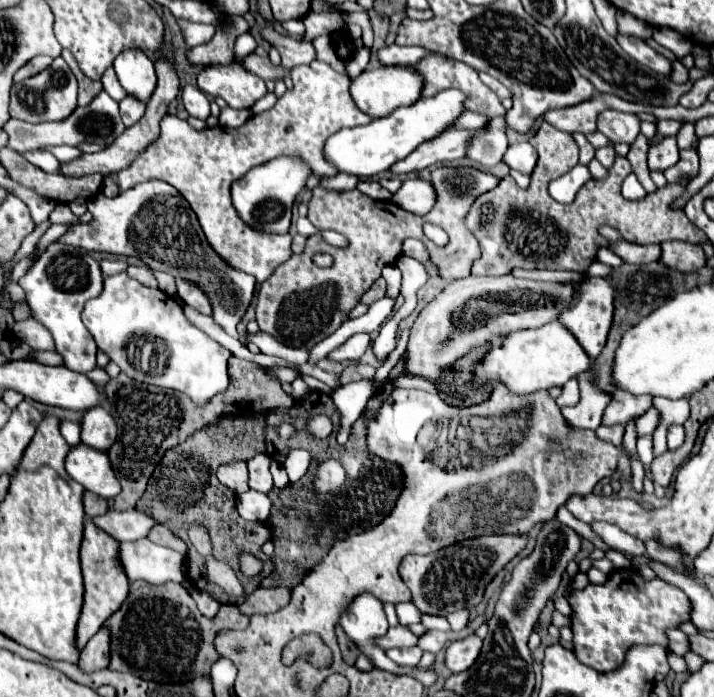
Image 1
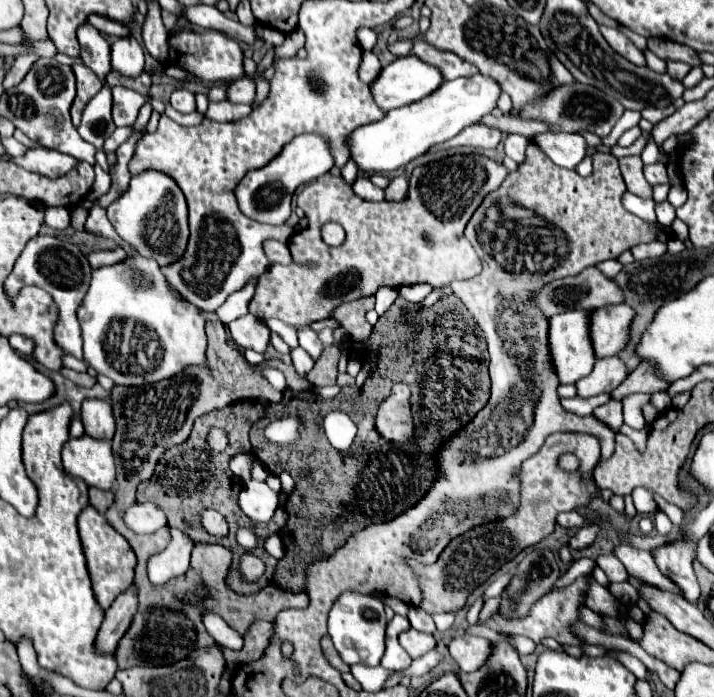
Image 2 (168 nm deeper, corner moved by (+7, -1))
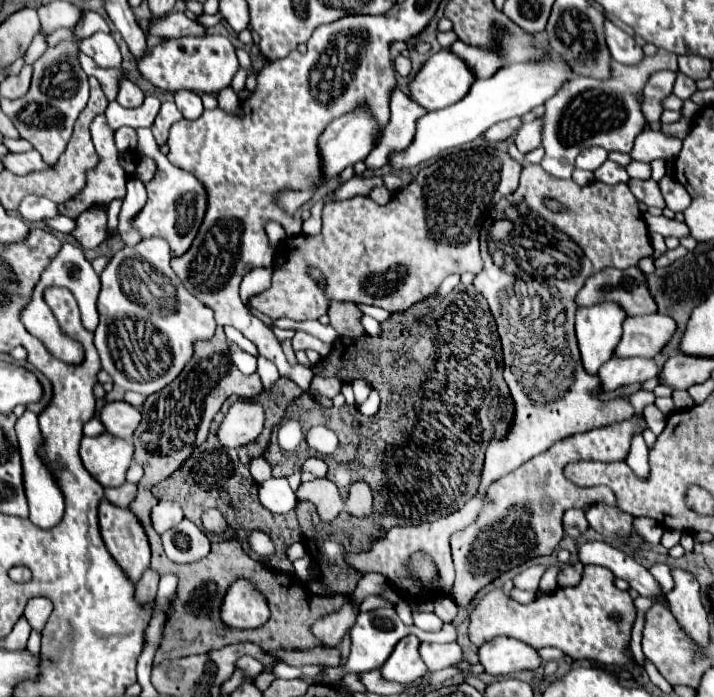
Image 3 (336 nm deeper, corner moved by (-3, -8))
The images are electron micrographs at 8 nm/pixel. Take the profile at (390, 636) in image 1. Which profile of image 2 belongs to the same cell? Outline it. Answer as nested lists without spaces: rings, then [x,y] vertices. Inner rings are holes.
[[[407,630],[407,632],[401,632],[399,644],[409,652],[411,658],[419,658],[425,652],[433,650],[437,640],[435,640],[433,634],[425,634],[425,632],[417,632],[417,630]]]

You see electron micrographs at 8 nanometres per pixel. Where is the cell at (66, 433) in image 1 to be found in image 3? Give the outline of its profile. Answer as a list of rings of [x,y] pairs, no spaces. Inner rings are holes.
[[[93,417],[93,419],[89,419],[85,425],[83,425],[83,433],[85,435],[101,435],[105,431],[105,427],[103,427],[103,423],[101,423],[101,419],[99,417]]]

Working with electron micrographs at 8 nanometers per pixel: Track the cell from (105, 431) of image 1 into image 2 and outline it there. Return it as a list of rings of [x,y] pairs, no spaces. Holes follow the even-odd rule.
[[[85,400],[81,406],[81,422],[85,434],[99,440],[111,440],[115,432],[115,418],[107,400]],[[99,402],[99,404],[95,404]]]

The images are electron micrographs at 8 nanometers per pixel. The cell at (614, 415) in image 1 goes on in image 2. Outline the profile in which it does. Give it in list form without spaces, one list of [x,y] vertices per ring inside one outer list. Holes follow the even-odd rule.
[[[639,364],[625,378],[625,382],[621,382],[621,386],[611,392],[611,398],[623,400],[629,394],[653,394],[653,392],[661,392],[661,390],[667,390],[667,388],[669,388],[669,384],[665,380],[657,378],[647,364]]]

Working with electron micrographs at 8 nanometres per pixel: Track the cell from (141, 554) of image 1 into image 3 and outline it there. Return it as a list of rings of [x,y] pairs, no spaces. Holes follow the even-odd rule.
[[[183,519],[177,527],[165,531],[161,537],[167,557],[175,563],[193,563],[205,557],[211,545],[207,535],[189,519]]]

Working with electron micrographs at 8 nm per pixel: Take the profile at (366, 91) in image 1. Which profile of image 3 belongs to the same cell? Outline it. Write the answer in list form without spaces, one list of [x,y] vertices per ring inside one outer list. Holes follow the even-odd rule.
[[[441,49],[439,53],[429,57],[429,61],[411,81],[411,97],[427,111],[435,111],[463,99],[463,95],[467,95],[467,91],[471,89],[471,83],[475,83],[475,73],[463,63],[463,59],[457,57],[451,49]]]

